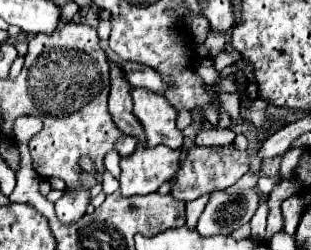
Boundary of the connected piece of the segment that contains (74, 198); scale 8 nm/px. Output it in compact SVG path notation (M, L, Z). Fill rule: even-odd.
M66 191L56 201L56 215L64 225L70 225L72 221L78 221L90 203L90 191Z

